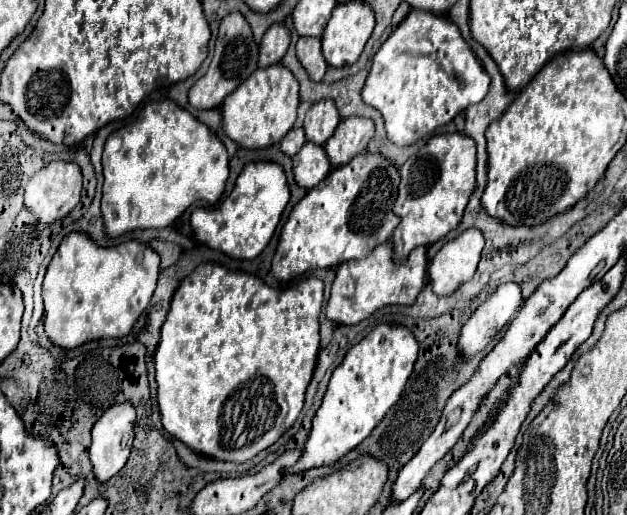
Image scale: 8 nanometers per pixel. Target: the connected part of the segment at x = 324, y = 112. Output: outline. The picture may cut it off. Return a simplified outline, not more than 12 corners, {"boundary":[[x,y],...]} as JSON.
{"boundary":[[321,99],[305,115],[307,141],[325,145],[341,115],[333,99]]}

